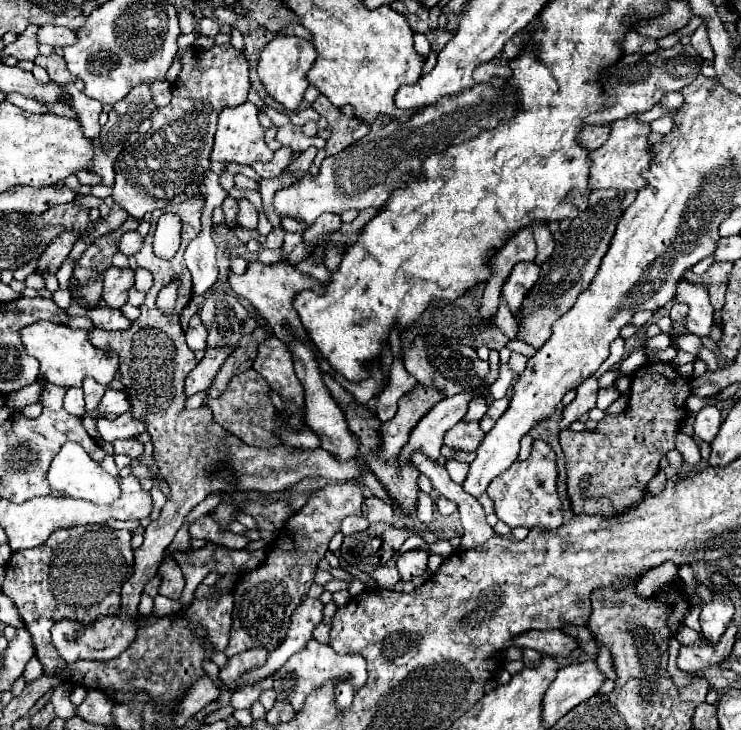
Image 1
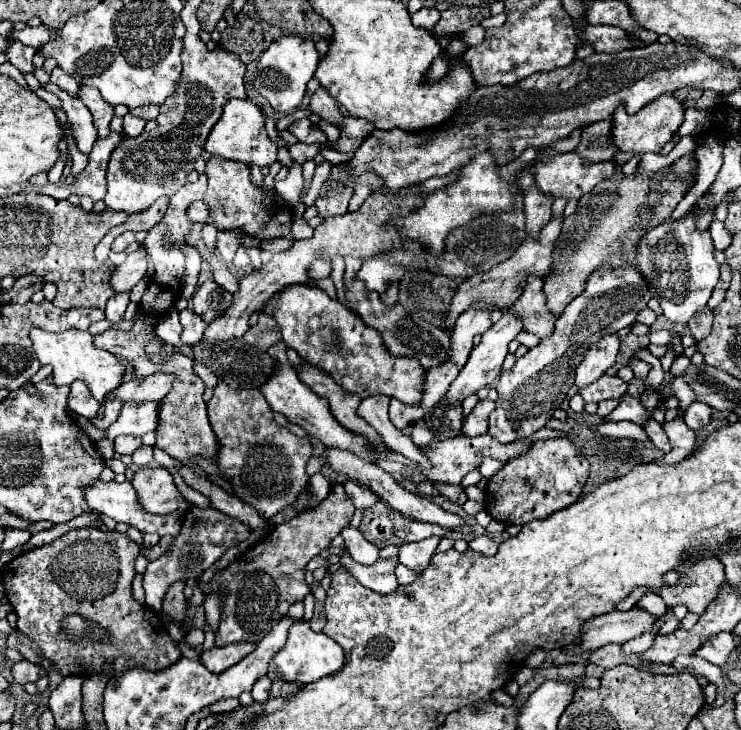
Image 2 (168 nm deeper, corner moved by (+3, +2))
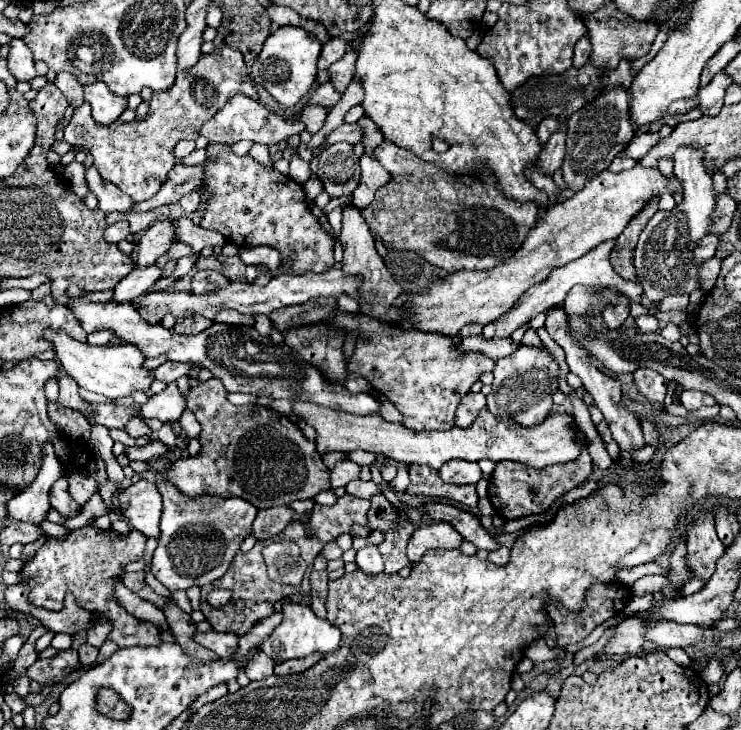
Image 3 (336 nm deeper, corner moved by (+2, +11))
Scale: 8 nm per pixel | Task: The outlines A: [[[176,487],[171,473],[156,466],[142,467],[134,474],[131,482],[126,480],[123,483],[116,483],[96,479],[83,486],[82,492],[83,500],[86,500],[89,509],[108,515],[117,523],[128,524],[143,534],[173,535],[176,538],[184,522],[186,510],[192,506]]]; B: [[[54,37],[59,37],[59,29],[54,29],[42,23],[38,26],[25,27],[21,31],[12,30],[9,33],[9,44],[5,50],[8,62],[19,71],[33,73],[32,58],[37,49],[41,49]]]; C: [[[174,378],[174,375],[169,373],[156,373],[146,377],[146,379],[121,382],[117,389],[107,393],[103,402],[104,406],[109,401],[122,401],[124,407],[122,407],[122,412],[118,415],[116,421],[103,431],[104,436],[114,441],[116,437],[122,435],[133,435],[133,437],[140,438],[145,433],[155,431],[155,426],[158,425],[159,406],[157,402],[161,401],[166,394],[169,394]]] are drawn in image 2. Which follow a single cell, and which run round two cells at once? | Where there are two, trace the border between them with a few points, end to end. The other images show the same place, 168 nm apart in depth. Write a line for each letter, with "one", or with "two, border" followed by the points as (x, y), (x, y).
A: two, border (131, 482), (138, 505), (148, 513), (166, 514), (176, 509), (185, 511)
B: two, border (9, 40), (17, 40), (36, 49)
C: two, border (156, 402), (154, 400), (146, 400), (141, 403), (124, 404)

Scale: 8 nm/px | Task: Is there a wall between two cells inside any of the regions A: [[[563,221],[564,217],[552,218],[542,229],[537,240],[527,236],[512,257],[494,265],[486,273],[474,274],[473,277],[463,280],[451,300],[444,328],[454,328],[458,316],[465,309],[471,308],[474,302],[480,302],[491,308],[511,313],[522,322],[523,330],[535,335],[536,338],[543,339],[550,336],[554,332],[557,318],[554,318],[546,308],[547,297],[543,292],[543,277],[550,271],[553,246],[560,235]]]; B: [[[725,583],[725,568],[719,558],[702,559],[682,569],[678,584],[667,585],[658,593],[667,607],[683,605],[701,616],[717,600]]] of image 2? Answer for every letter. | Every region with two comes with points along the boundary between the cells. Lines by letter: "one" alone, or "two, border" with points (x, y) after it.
A: two, border (542, 278), (538, 274), (530, 274), (522, 283), (519, 295), (505, 310)
B: one

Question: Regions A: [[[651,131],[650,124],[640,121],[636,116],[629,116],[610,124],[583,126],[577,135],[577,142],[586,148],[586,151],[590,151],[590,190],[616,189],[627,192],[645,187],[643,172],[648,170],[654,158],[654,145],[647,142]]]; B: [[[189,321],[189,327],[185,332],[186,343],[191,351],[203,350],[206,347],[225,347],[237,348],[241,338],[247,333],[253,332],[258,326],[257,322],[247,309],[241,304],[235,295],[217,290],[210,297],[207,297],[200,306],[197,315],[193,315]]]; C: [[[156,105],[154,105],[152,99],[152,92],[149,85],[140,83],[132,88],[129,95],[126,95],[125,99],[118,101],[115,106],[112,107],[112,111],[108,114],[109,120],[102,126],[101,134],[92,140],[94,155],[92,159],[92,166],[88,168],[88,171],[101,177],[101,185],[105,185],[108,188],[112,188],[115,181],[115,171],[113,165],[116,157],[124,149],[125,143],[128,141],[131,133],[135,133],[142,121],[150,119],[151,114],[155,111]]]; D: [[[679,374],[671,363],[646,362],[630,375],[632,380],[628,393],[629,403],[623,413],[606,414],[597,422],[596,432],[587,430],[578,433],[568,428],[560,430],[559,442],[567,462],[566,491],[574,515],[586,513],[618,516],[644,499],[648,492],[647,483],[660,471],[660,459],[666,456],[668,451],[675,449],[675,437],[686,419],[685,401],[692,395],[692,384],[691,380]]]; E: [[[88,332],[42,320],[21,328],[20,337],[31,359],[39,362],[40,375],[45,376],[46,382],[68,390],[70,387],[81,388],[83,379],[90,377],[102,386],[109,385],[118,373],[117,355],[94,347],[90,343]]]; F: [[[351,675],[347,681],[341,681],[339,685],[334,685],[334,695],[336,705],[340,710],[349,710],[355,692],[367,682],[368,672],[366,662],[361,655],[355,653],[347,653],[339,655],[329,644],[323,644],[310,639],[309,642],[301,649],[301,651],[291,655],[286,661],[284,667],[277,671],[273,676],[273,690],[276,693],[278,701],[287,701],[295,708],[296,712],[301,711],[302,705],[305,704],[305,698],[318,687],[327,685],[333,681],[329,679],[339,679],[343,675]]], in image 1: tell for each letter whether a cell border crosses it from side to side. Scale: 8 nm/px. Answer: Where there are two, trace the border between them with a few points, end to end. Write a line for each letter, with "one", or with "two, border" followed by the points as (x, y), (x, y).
A: two, border (610, 124), (604, 142), (590, 152)
B: two, border (198, 314), (207, 331), (206, 342), (208, 345)
C: one
D: one
E: one
F: one

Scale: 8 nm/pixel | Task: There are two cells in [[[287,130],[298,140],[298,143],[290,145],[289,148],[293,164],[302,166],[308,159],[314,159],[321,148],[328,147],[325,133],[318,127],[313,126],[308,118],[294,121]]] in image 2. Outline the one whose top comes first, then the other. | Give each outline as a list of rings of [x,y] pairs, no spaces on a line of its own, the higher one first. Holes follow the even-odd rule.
[[[308,118],[294,121],[287,130],[296,137],[298,142],[307,143],[308,145],[328,143],[325,133],[318,127],[313,126]]]
[[[294,143],[294,145],[290,145],[289,154],[291,157],[291,162],[293,164],[297,164],[302,166],[305,161],[308,159],[314,159],[315,155],[319,153],[321,148],[327,148],[328,143],[324,144],[310,144],[307,143]]]

